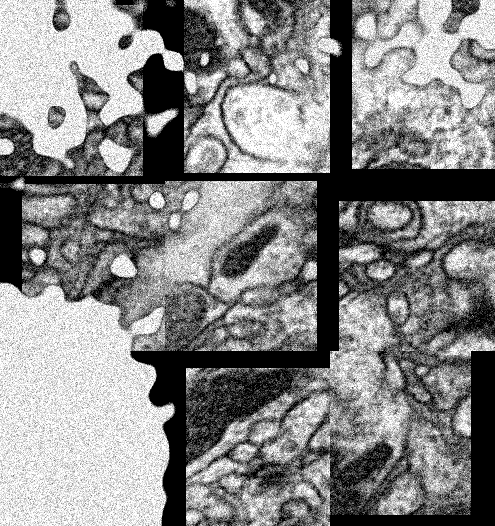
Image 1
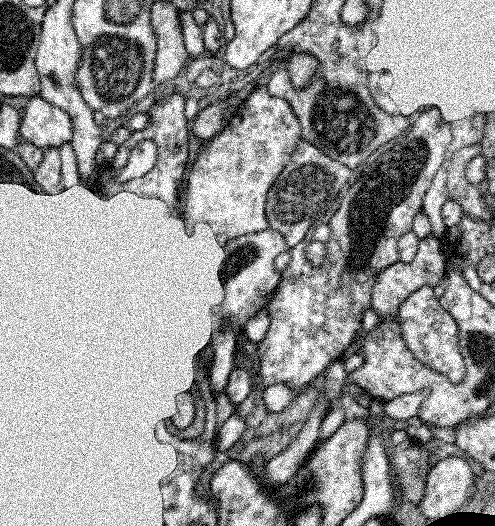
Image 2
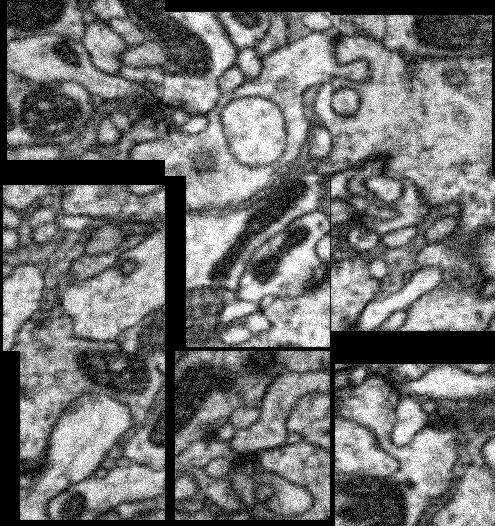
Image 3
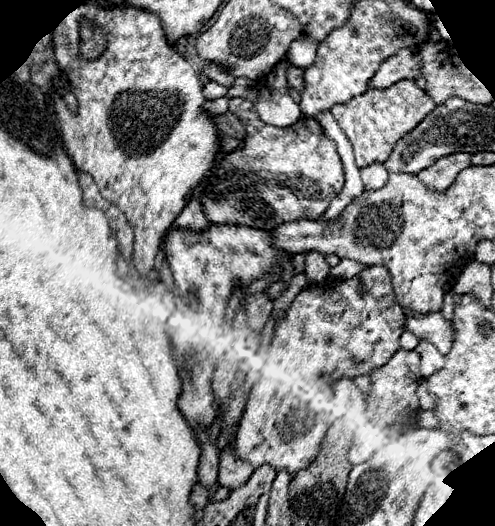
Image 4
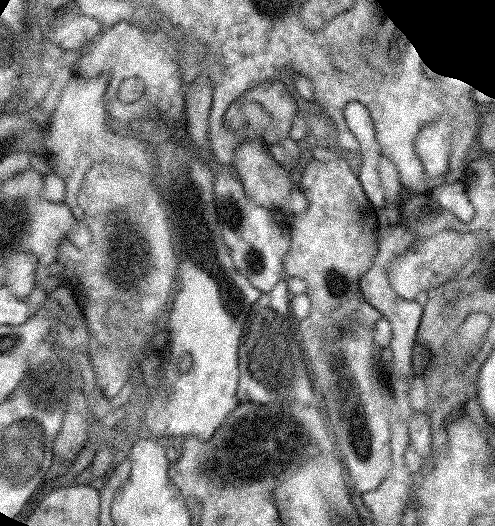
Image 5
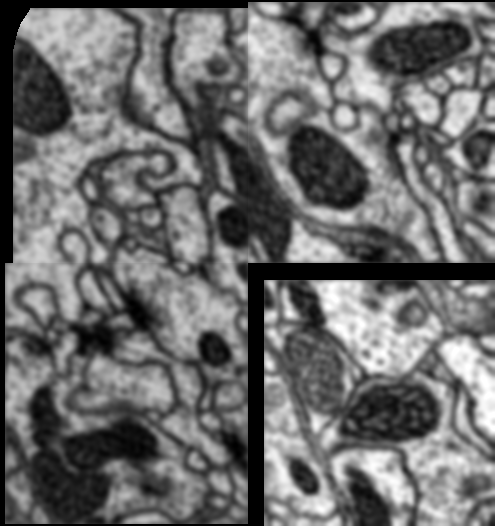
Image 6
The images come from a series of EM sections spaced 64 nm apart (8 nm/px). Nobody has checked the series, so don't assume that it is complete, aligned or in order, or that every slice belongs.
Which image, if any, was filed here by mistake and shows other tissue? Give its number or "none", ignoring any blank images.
4

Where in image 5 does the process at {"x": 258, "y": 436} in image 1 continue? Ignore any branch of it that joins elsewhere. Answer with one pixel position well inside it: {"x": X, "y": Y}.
{"x": 383, "y": 330}

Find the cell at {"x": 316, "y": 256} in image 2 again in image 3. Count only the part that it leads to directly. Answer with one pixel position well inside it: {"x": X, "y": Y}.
{"x": 257, "y": 324}

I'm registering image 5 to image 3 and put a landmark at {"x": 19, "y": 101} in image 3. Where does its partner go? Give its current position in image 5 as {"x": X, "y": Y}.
{"x": 24, "y": 408}

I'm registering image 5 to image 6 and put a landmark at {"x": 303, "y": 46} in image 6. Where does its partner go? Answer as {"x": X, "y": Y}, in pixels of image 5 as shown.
{"x": 55, "y": 154}

